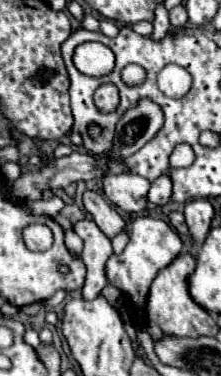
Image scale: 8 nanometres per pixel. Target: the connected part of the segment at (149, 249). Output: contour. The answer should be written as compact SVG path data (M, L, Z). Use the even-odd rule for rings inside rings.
M143 215L131 223L127 247L123 249L121 255L113 255L107 261L107 279L109 279L109 283L117 285L125 293L125 299L127 299L129 307L137 313L137 317L141 317L141 311L147 303L149 285L155 279L157 271L163 269L165 265L169 265L181 253L181 249L183 249L183 243L181 243L177 231L163 219Z

